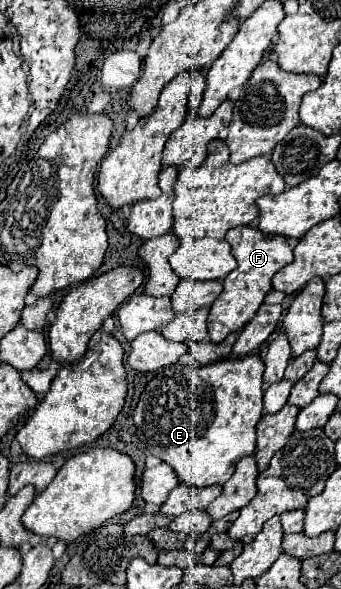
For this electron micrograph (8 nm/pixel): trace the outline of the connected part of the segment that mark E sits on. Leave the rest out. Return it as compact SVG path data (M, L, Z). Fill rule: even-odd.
M246 355L236 359L216 361L204 367L188 367L182 363L174 363L170 367L158 369L154 379L146 385L144 393L138 399L134 411L134 425L138 429L138 437L144 443L146 451L164 463L168 463L182 483L188 487L210 487L224 485L236 463L252 455L256 449L256 423L262 417L262 373L264 361L258 355Z

